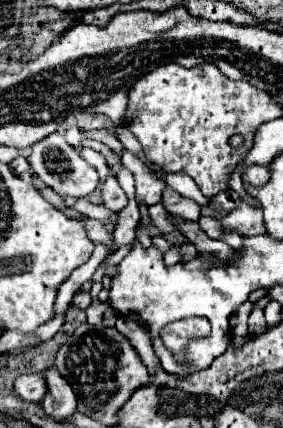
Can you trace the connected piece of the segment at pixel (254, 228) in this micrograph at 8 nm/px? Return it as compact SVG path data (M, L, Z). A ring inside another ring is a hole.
M241 197L239 207L235 207L225 217L221 217L221 225L223 225L225 233L235 231L241 237L267 235L261 207L259 205L249 205L249 201L245 197Z

